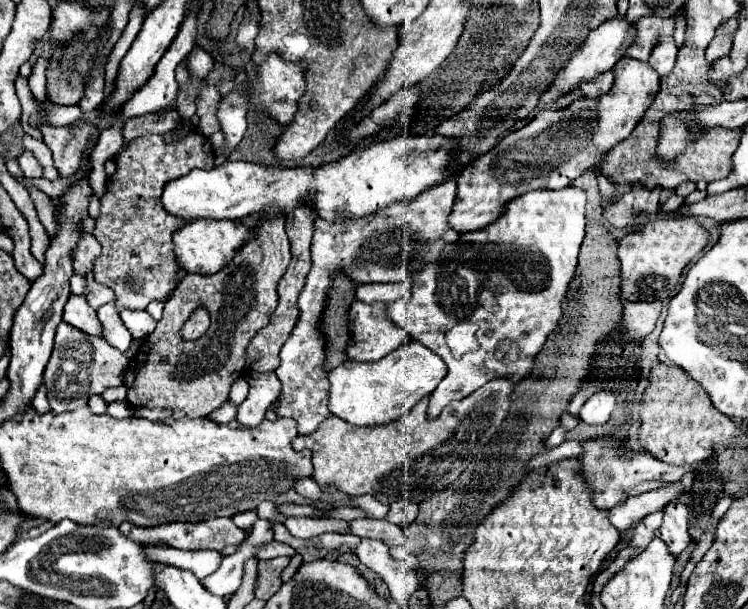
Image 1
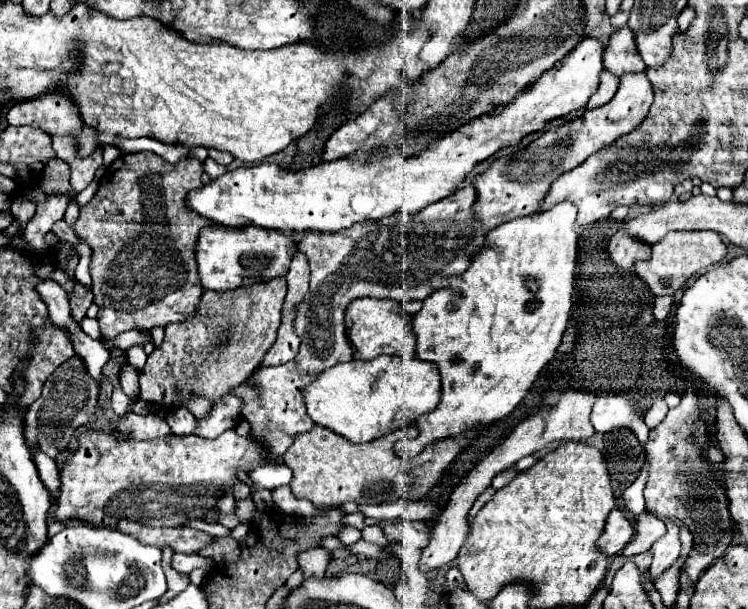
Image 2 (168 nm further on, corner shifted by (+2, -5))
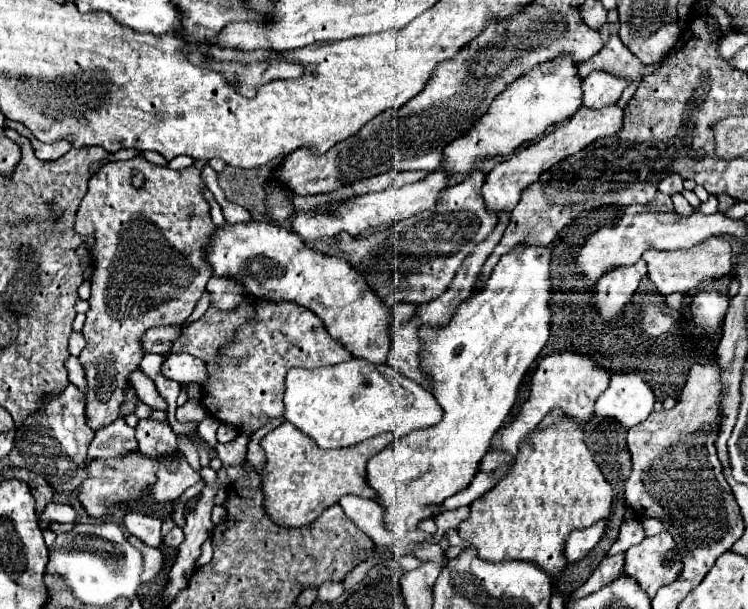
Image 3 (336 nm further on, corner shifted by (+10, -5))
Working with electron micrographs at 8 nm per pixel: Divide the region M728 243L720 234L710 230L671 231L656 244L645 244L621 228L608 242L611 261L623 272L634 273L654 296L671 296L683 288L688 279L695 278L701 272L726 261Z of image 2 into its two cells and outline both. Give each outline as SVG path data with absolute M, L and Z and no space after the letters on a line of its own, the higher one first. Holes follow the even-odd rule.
M621 228L608 242L608 253L611 261L623 272L633 273L633 265L636 261L648 260L651 256L651 246L644 241L637 240Z
M710 230L671 231L661 241L652 244L650 259L636 261L633 273L654 296L671 296L682 289L690 277L695 278L708 267L726 261L727 248L724 238Z

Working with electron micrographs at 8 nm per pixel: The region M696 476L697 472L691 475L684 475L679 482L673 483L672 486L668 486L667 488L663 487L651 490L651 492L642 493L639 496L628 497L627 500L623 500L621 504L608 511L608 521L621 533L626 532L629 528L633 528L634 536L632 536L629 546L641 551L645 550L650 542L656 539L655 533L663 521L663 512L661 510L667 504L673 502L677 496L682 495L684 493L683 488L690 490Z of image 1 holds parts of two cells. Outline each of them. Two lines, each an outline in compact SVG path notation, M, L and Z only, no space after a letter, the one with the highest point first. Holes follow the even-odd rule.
M697 472L684 475L679 482L667 488L663 487L639 496L628 497L627 500L623 500L621 504L608 511L608 521L621 533L626 532L629 528L635 527L645 516L664 509L667 504L684 493L683 488L690 490L696 476Z
M654 512L645 518L642 518L640 522L633 527L633 535L629 546L635 549L645 550L647 546L655 540L655 533L662 524L663 512Z

